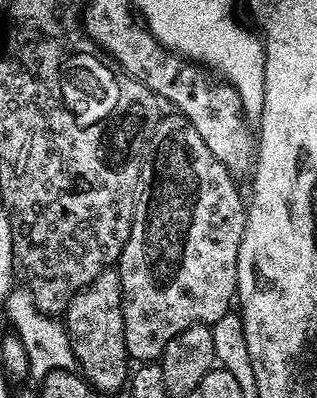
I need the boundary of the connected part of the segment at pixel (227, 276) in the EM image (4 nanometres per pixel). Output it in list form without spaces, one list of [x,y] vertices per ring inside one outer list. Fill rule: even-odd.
[[[177,112],[167,113],[156,124],[138,177],[138,196],[134,200],[134,219],[128,240],[116,263],[122,281],[124,344],[135,363],[161,359],[172,336],[184,328],[219,322],[231,313],[232,299],[238,289],[238,253],[246,227],[244,194],[238,191],[235,175],[220,164],[200,132]]]

